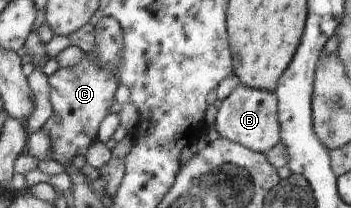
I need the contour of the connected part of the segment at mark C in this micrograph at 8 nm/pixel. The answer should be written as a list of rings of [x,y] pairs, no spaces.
[[[114,17],[107,18],[98,25],[95,35],[99,47],[94,56],[87,55],[77,67],[60,68],[49,77],[55,115],[47,121],[44,129],[54,139],[55,160],[66,168],[78,155],[86,157],[98,141],[100,125],[111,114],[110,109],[116,101],[116,91],[121,83],[117,65],[121,64],[125,51],[125,32],[120,21]]]

